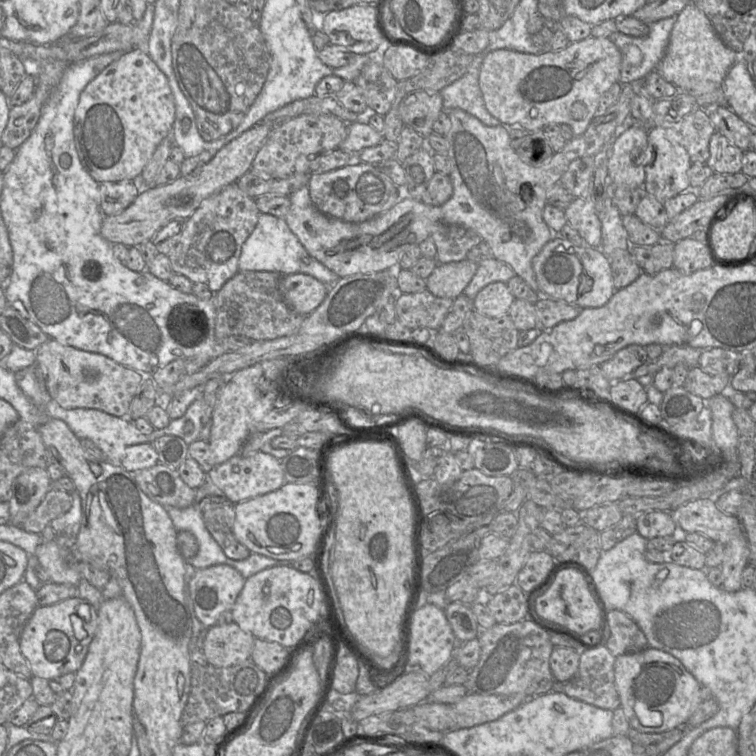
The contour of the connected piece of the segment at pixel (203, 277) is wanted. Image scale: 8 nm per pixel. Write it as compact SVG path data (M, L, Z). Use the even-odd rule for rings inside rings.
M232 183L205 199L186 219L179 240L169 257L174 273L182 274L193 283L204 283L213 292L235 276L244 242L255 229L260 211L255 199Z

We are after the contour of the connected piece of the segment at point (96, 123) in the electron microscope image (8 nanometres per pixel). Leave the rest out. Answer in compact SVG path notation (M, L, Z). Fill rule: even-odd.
M133 48L106 67L80 95L74 118L74 137L83 167L98 183L134 180L160 143L170 137L175 115L175 99L166 75L145 49Z

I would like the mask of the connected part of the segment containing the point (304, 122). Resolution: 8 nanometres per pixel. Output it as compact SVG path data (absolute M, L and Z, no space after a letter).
M301 115L273 127L253 160L251 171L259 176L287 178L309 173L311 163L339 148L348 134L348 124L333 115Z

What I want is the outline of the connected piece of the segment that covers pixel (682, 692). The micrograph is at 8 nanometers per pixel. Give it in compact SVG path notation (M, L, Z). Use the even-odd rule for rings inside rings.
M655 648L617 656L614 677L620 706L631 727L642 732L659 733L683 727L703 701L699 681L676 657ZM640 712L646 717L646 725L640 722Z

